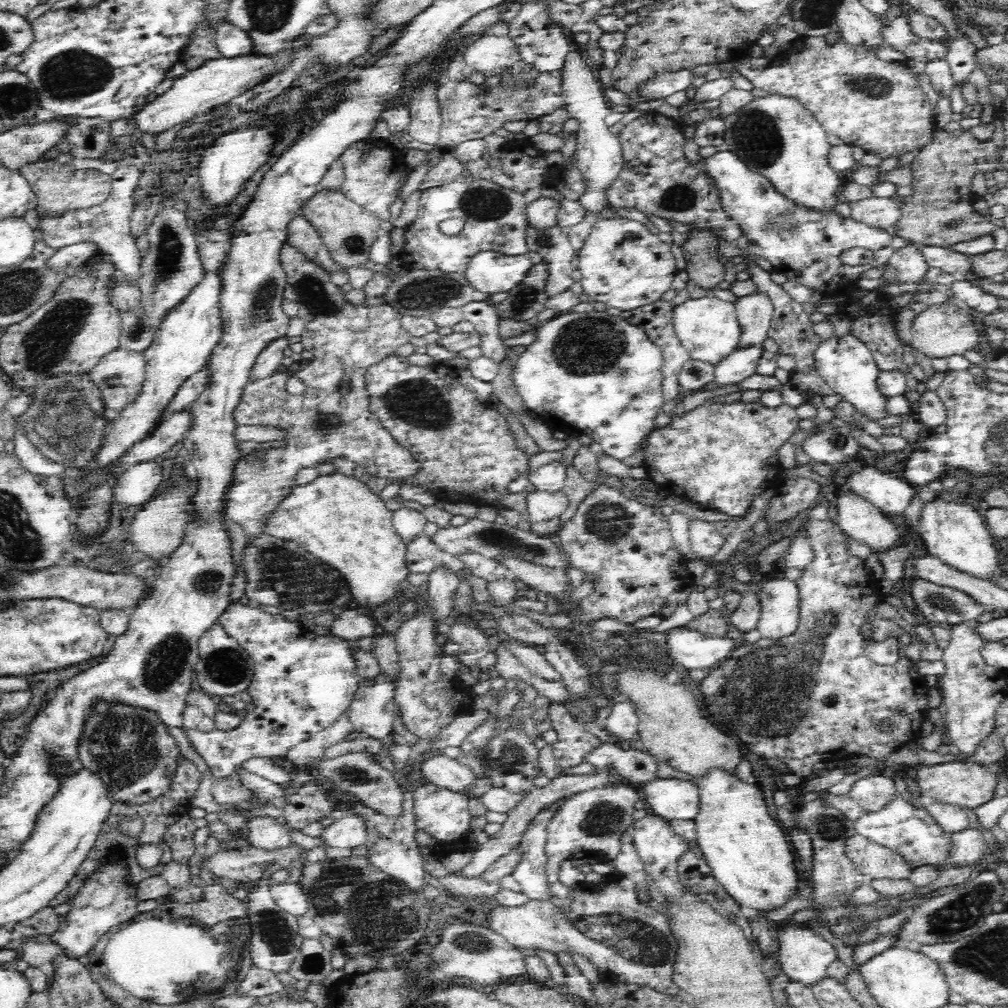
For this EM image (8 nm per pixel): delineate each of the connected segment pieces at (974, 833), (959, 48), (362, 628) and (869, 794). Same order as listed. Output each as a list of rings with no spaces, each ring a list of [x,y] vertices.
[[[968,827],[966,830],[951,833],[954,847],[952,858],[937,870],[958,863],[975,863],[982,858],[984,852],[987,851],[987,844],[983,838],[982,830],[978,828]]]
[[[963,35],[960,38],[956,38],[955,40],[951,40],[948,42],[948,59],[949,69],[952,75],[952,80],[954,84],[962,84],[958,86],[958,88],[962,88],[966,81],[971,79],[971,74],[975,70],[976,67],[976,50],[977,47],[974,45],[972,40],[969,40],[967,36]]]
[[[346,609],[335,618],[330,634],[344,640],[360,640],[368,636],[375,637],[380,632],[378,622],[372,619],[370,613]]]
[[[881,772],[868,774],[858,778],[851,785],[849,795],[865,810],[874,812],[883,807],[896,792],[896,784],[892,778]]]

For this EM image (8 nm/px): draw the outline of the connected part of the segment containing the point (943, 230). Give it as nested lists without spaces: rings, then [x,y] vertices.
[[[936,130],[932,140],[923,146],[911,162],[912,192],[899,198],[901,218],[891,231],[912,244],[940,245],[949,248],[962,242],[992,234],[996,226],[972,210],[978,197],[972,192],[972,178],[978,172],[987,173],[997,169],[998,147],[992,139],[980,141],[969,131],[946,132]]]

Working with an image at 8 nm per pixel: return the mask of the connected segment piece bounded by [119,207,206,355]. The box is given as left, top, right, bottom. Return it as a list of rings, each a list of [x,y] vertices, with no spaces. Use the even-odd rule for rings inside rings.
[[[174,207],[162,208],[147,231],[150,248],[141,261],[139,288],[140,304],[121,311],[120,351],[143,355],[154,344],[154,336],[166,316],[205,280],[206,271],[199,254],[195,235],[188,231],[184,214]]]

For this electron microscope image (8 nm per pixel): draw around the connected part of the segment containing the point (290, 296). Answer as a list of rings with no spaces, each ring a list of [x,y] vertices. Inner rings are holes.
[[[287,243],[281,251],[281,264],[287,275],[287,286],[284,288],[285,301],[293,301],[299,305],[298,318],[306,321],[305,331],[301,334],[303,348],[313,354],[313,359],[305,364],[299,372],[292,374],[274,374],[271,378],[246,383],[240,402],[234,410],[234,420],[237,425],[248,424],[254,426],[279,427],[286,430],[283,440],[284,447],[270,449],[255,449],[245,455],[249,459],[240,459],[234,470],[234,482],[226,490],[226,514],[228,518],[242,526],[246,546],[252,544],[254,538],[262,536],[266,530],[266,522],[272,518],[280,504],[290,490],[296,486],[294,480],[296,471],[300,467],[315,467],[316,464],[331,462],[333,458],[342,457],[351,460],[354,464],[364,467],[364,473],[389,480],[398,480],[400,477],[409,477],[416,472],[417,462],[409,452],[398,446],[398,443],[387,434],[369,409],[369,400],[365,387],[366,372],[376,364],[395,356],[396,349],[410,341],[411,335],[404,329],[402,313],[390,304],[378,306],[354,306],[346,300],[342,288],[330,282],[331,272],[307,258],[305,254]],[[290,376],[296,376],[306,384],[302,395],[291,395],[286,390],[286,382]]]

